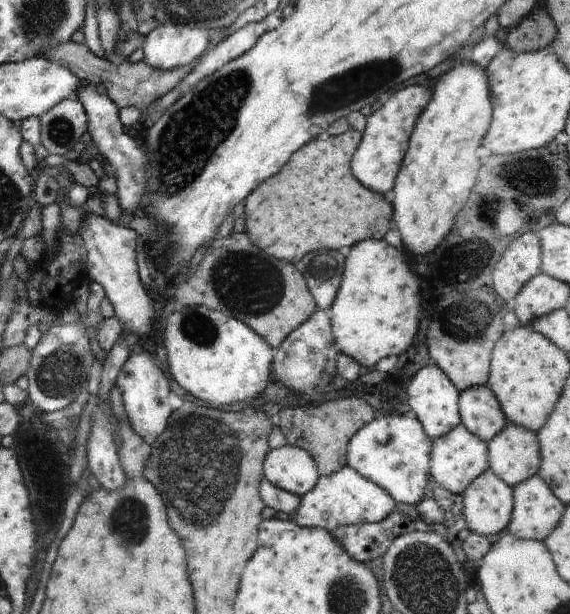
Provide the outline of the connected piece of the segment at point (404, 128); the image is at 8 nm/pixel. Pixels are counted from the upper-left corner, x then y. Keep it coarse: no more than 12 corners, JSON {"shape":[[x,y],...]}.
{"shape":[[395,92],[366,117],[351,161],[363,187],[394,188],[415,122],[431,98]]}

